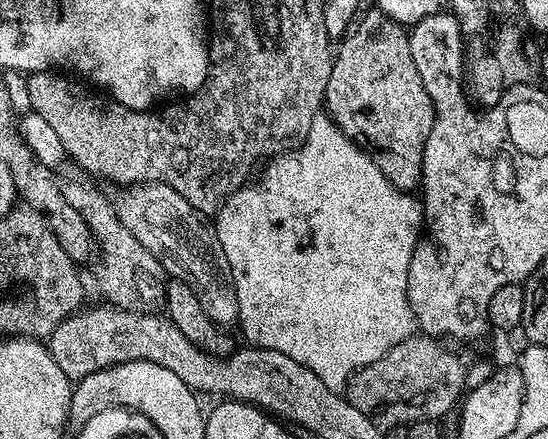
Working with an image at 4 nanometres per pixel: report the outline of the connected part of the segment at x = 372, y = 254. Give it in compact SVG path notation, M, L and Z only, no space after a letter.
M319 114L315 122L311 122L311 134L307 134L300 148L272 157L264 168L265 177L262 178L261 184L250 182L239 191L231 193L223 201L215 216L217 237L223 246L223 254L227 254L227 262L231 266L231 274L239 298L239 329L241 328L242 334L249 339L246 341L252 347L279 350L279 354L287 354L287 358L295 358L295 362L307 366L307 370L311 370L311 374L315 374L319 382L323 382L323 386L327 386L333 392L341 392L352 380L353 373L383 358L387 350L399 346L399 342L414 335L415 317L409 305L407 278L411 258L423 236L422 201L418 197L416 200L416 195L399 191L382 172L371 170L364 147L341 132L341 127L328 114Z

